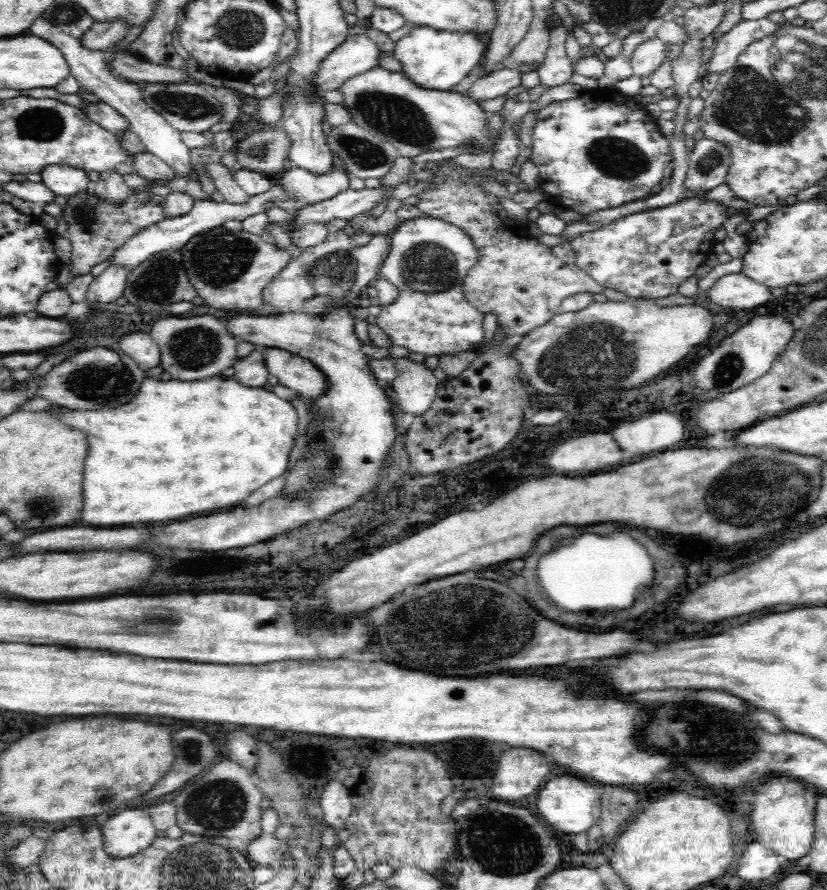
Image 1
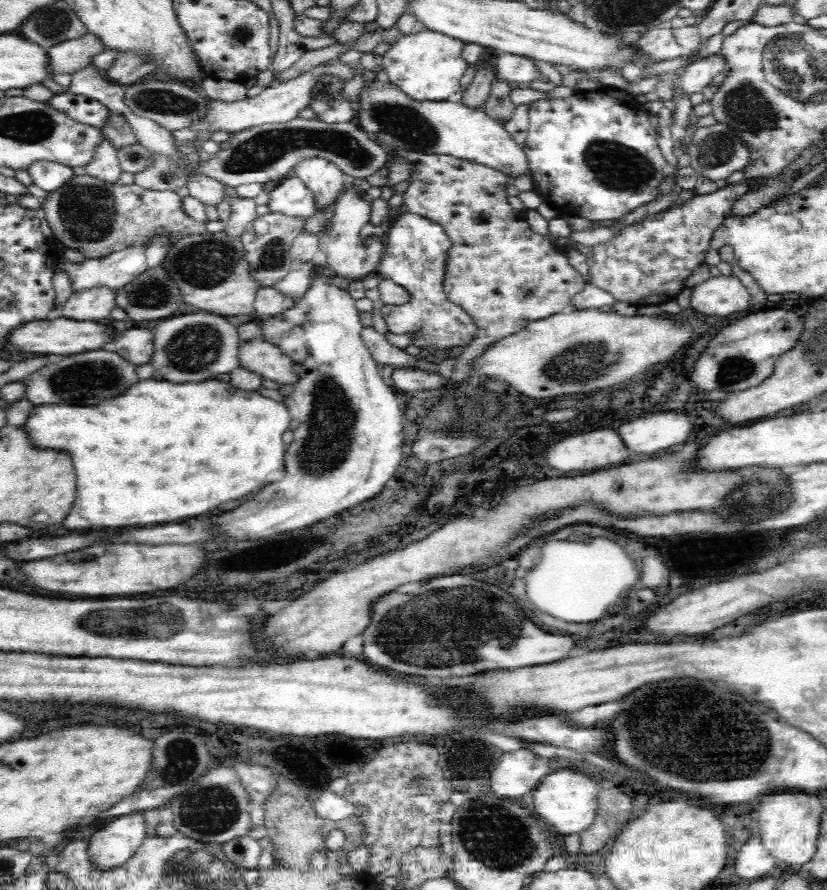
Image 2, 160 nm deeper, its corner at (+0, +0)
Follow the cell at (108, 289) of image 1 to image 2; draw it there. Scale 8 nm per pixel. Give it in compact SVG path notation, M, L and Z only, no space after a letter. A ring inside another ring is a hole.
M94 285L81 291L74 291L70 298L63 304L58 315L79 321L96 321L106 319L110 316L110 310L116 306L116 291L108 285Z

